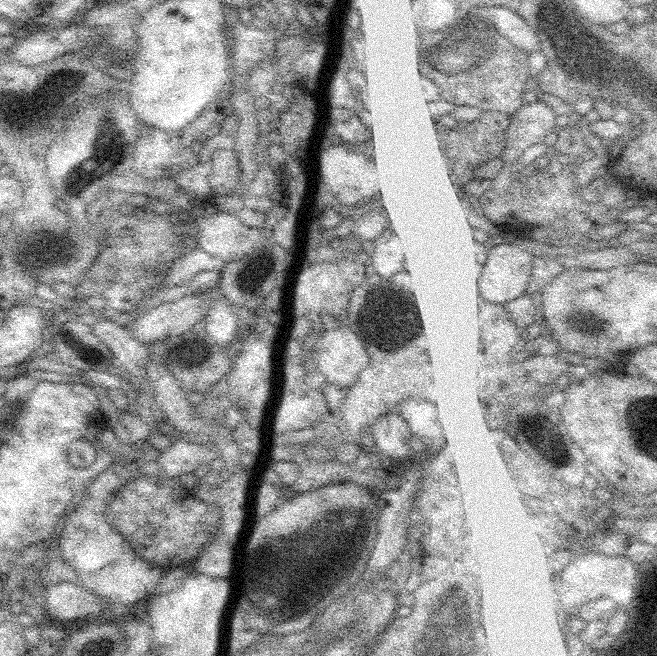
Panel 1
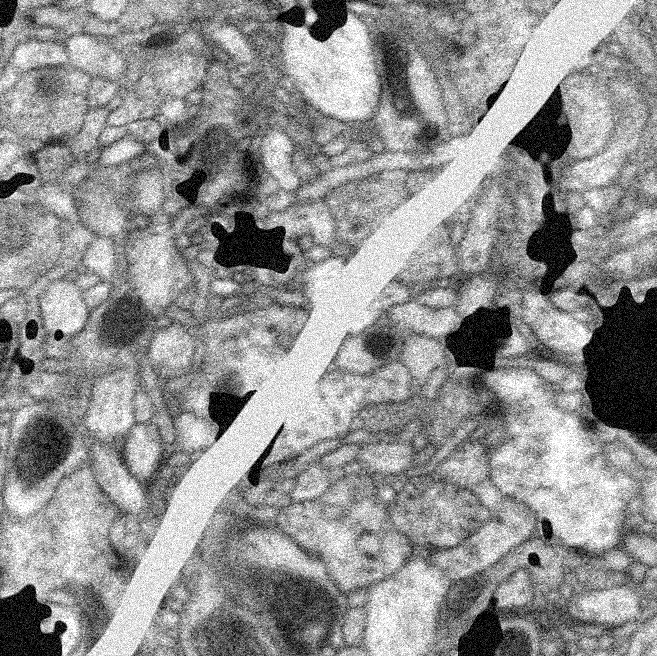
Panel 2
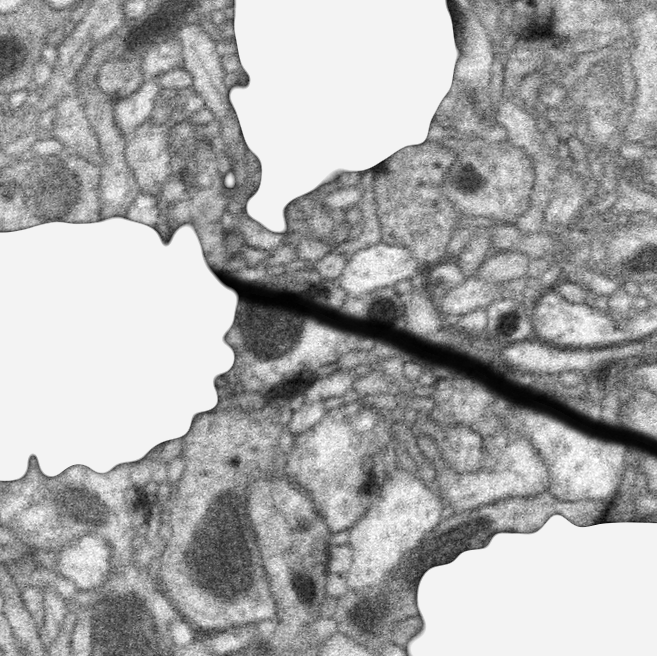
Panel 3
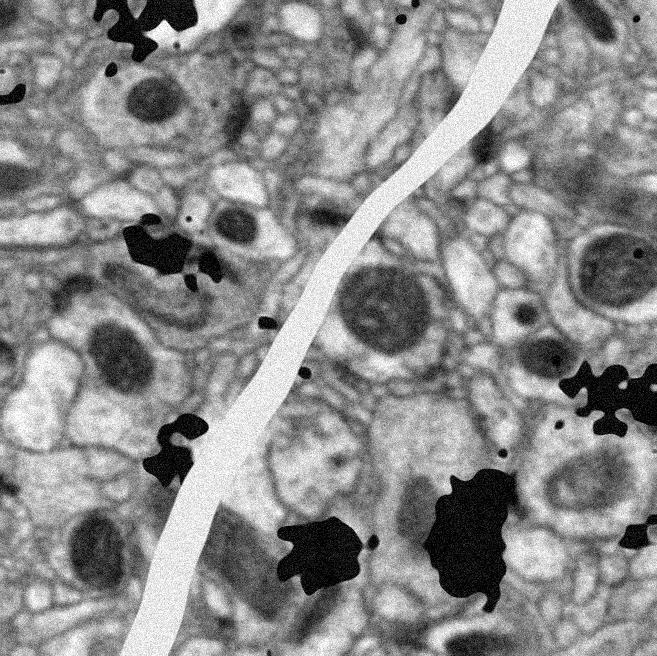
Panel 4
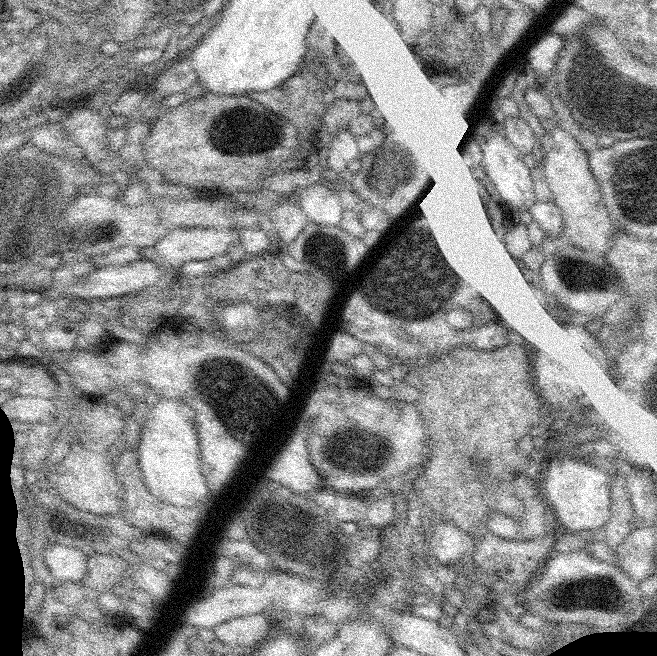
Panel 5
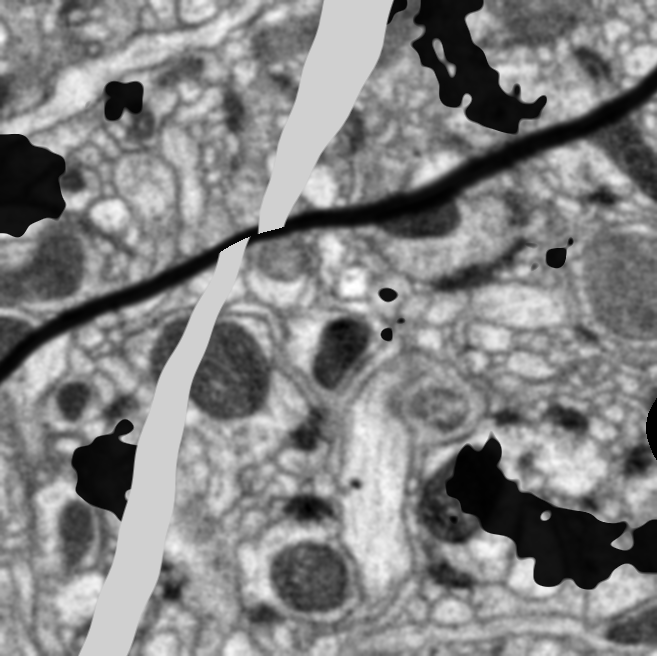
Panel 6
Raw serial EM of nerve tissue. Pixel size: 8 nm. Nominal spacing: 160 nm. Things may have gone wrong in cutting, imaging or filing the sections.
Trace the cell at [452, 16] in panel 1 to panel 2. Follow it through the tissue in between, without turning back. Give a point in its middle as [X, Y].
[92, 55]

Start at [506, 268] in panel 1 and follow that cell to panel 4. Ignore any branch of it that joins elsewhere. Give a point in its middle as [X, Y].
[530, 243]

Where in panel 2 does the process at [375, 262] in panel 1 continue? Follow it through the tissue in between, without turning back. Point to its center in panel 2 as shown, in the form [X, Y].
[101, 257]

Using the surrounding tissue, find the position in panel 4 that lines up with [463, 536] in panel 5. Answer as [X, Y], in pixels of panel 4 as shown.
[396, 578]

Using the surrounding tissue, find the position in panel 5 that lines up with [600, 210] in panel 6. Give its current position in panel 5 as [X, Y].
[68, 121]

